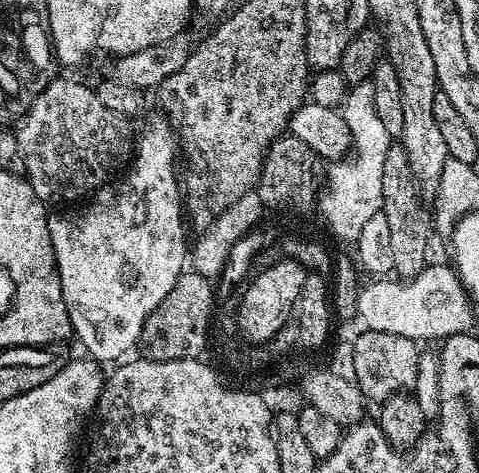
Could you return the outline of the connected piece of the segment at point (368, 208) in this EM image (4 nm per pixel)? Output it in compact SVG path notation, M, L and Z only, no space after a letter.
M369 79L350 86L341 105L341 114L350 130L353 154L330 166L332 168L327 179L325 175L325 186L317 201L318 210L321 209L330 231L339 240L351 243L358 242L366 222L382 212L382 172L387 151L393 146L393 136L386 132L385 125L378 120L373 104L374 88L374 82Z

